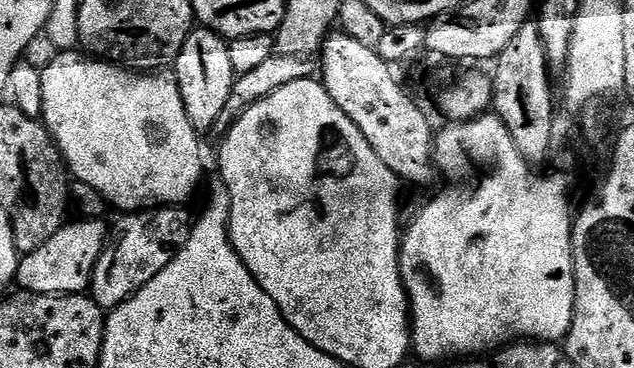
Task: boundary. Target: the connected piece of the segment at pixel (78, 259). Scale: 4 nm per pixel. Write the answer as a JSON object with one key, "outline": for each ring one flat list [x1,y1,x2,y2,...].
{"outline":[[75,219,62,226,44,247,25,254,18,262,16,285,28,293,86,293,96,271,96,263,108,240,108,225,102,219]]}

